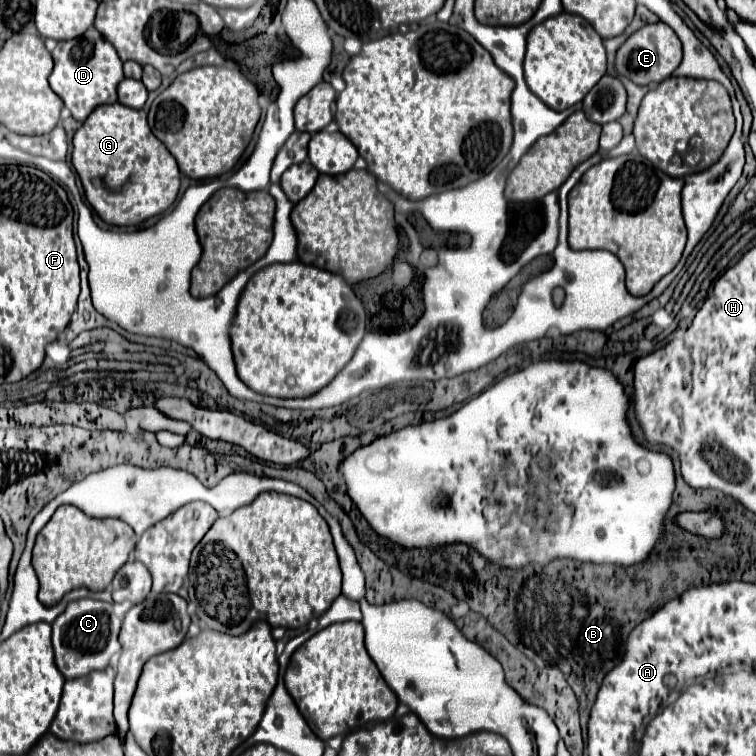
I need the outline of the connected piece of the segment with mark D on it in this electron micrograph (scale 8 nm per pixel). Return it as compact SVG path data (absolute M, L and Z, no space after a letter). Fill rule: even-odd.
M95 27L87 29L77 39L59 41L53 51L53 61L55 69L49 75L49 85L63 99L65 107L77 121L85 121L97 105L117 101L117 85L125 77L123 61L119 59L113 45L95 31Z

